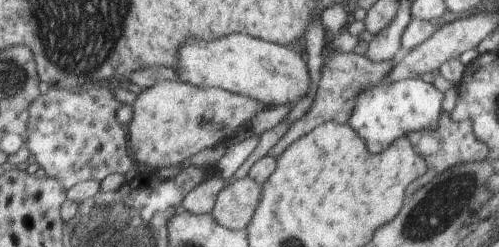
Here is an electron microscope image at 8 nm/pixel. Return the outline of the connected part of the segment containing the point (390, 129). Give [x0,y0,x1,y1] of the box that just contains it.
[349,78,444,153]

